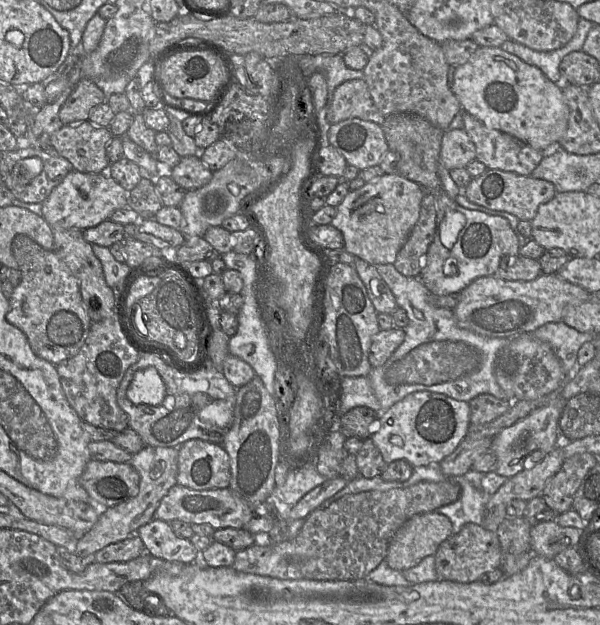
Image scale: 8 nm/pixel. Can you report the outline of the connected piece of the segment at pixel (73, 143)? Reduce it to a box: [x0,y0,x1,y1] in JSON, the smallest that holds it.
[50,121,114,173]

